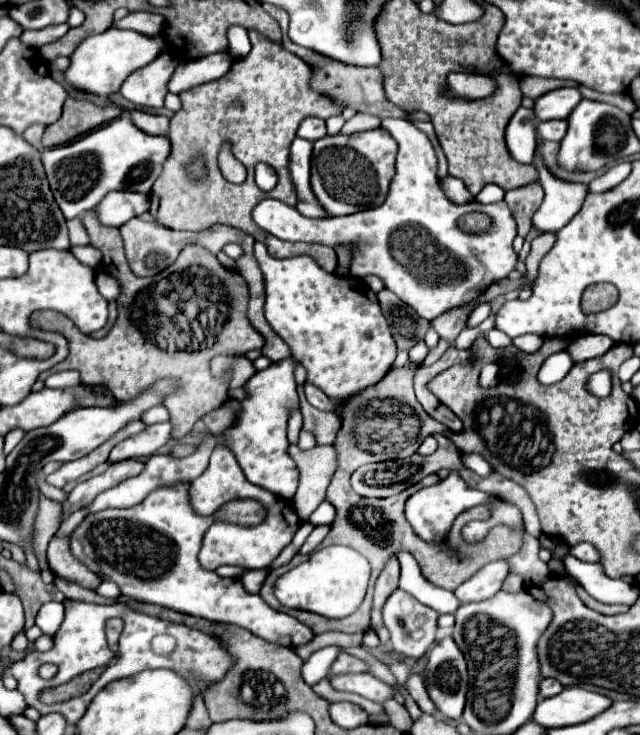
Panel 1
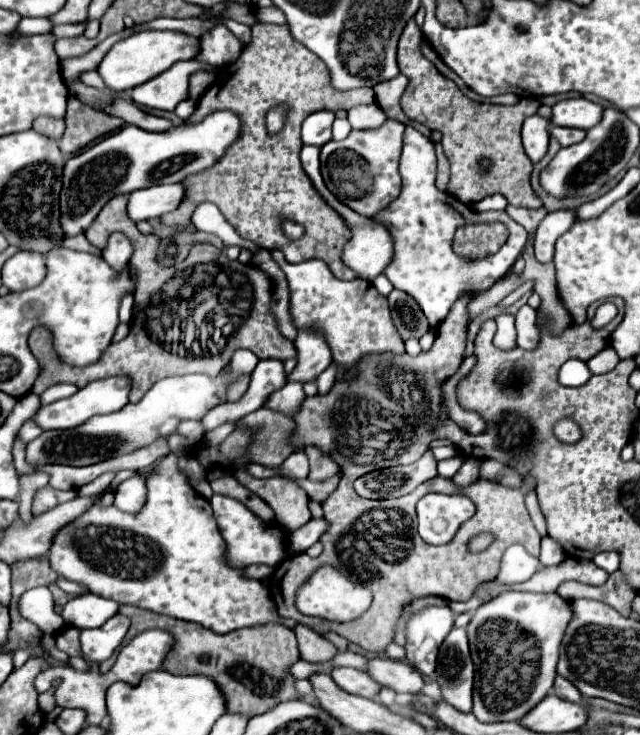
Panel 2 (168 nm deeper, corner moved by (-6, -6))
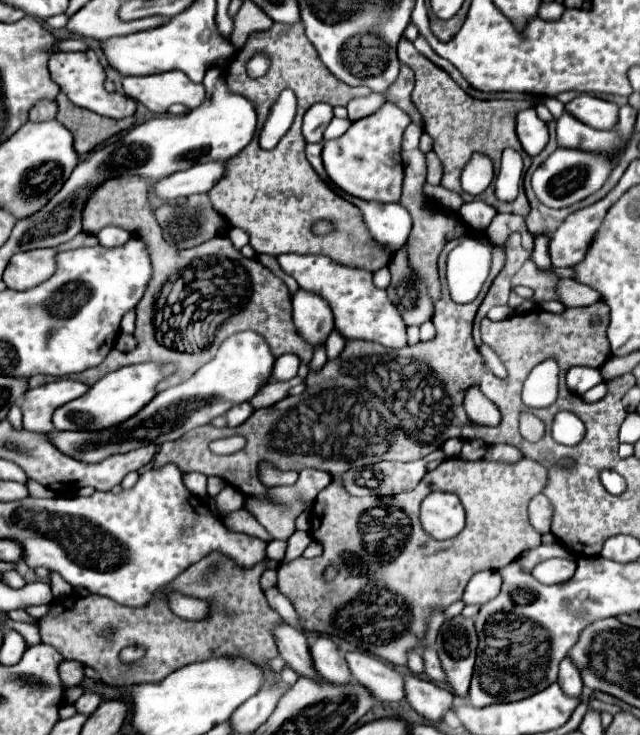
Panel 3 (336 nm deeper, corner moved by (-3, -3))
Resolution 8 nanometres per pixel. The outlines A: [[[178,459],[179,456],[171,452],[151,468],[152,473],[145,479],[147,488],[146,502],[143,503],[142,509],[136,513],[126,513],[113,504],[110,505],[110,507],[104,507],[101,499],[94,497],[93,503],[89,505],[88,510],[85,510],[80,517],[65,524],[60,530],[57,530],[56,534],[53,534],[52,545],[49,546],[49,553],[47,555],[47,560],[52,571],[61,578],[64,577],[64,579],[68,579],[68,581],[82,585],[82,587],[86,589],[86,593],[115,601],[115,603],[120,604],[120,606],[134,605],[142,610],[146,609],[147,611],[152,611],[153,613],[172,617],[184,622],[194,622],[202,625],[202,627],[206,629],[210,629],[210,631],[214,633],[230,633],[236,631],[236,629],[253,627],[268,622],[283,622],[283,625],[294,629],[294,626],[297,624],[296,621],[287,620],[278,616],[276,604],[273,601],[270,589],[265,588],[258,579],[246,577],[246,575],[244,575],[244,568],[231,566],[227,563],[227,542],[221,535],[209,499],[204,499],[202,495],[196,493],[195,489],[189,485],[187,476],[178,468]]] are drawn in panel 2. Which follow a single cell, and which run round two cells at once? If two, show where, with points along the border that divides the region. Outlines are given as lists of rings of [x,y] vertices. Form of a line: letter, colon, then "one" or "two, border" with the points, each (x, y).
A: one

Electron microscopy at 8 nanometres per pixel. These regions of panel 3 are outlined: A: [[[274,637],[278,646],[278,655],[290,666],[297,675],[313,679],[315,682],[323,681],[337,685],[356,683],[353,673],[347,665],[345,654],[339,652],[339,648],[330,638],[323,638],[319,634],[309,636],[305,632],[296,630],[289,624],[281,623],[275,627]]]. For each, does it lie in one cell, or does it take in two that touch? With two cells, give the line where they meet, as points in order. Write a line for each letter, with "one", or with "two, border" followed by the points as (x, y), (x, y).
A: two, border (309, 637), (309, 653), (312, 658), (313, 668), (324, 680)

